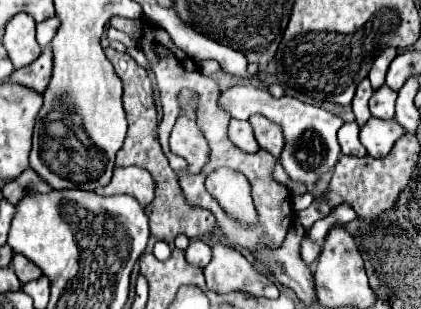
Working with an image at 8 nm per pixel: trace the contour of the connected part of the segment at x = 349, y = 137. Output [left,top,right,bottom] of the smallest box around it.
[339,123,367,157]

